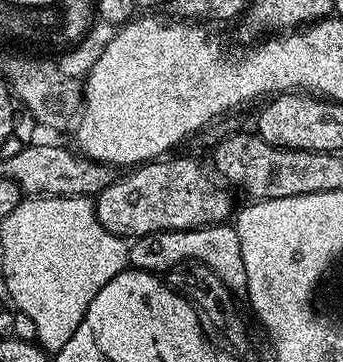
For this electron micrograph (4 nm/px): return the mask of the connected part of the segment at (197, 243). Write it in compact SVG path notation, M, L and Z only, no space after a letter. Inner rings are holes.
M230 223L207 224L203 228L154 232L134 237L129 245L129 264L132 269L163 274L175 264L186 260L196 260L209 266L209 270L213 270L213 274L217 274L217 278L221 278L221 282L225 282L225 286L232 294L243 294L247 291L245 258L241 258L241 238L237 238L237 230Z

